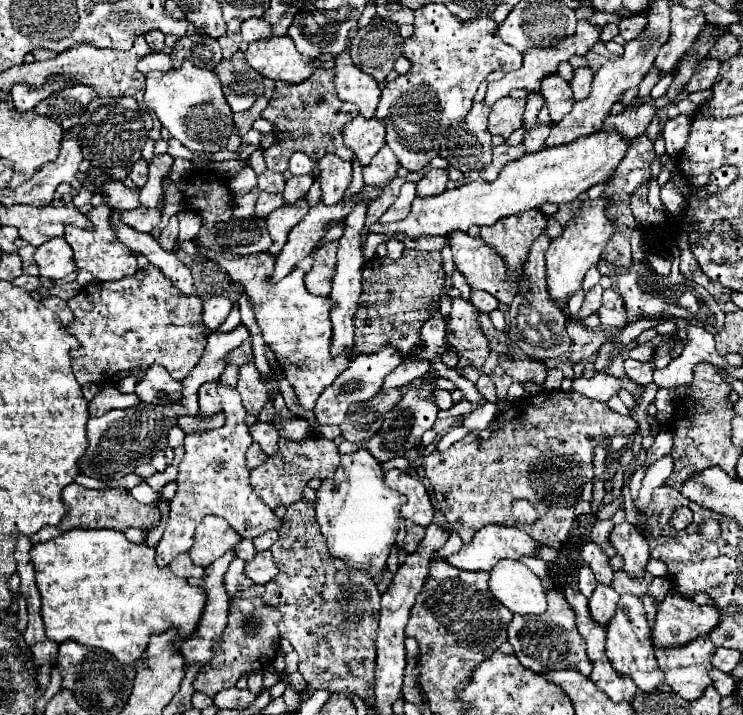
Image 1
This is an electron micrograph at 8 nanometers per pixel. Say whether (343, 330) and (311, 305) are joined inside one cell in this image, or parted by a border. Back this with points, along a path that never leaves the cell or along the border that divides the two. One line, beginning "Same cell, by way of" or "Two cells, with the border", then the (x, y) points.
Two cells, with the border (330, 297), (336, 302), (336, 307), (331, 311), (333, 326), (331, 353), (335, 357), (345, 351), (353, 354)

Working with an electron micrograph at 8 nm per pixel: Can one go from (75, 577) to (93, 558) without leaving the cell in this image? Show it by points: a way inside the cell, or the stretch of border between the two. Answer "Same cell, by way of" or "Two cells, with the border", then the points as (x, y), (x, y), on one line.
Same cell, by way of (84, 568)

